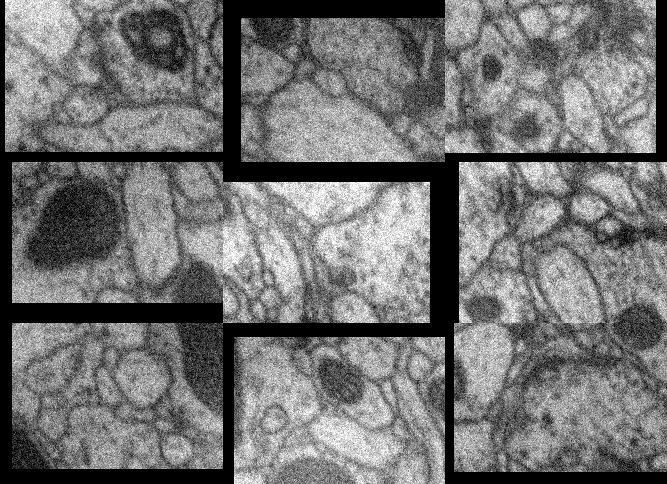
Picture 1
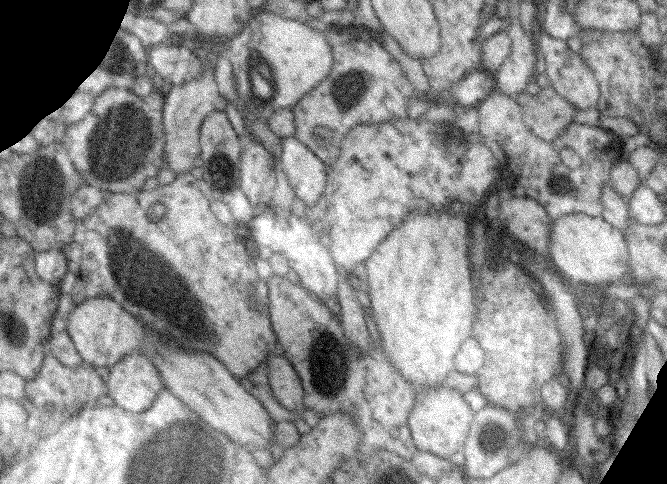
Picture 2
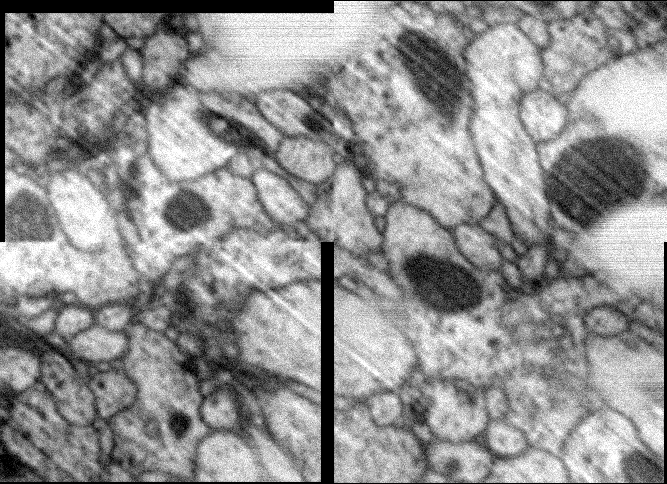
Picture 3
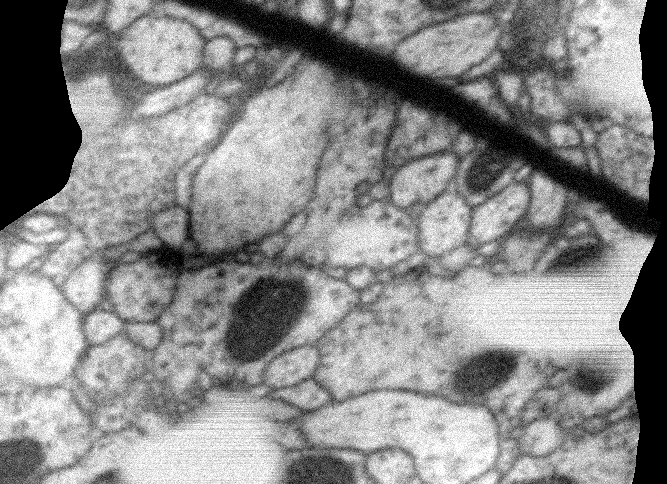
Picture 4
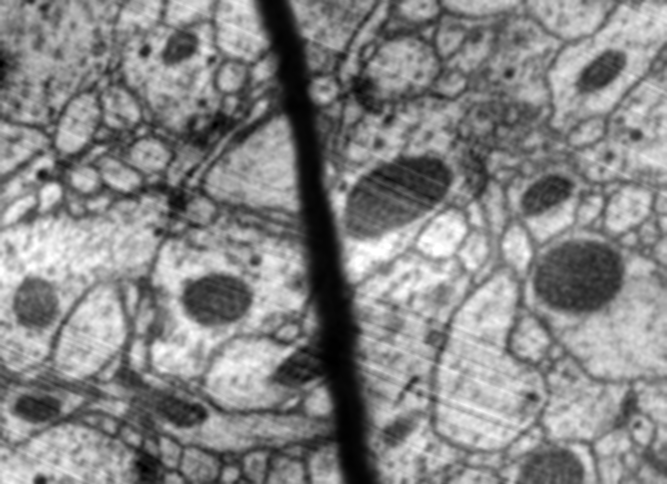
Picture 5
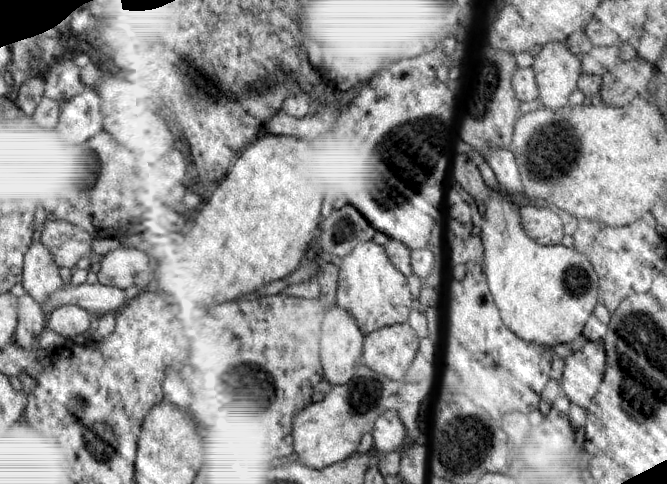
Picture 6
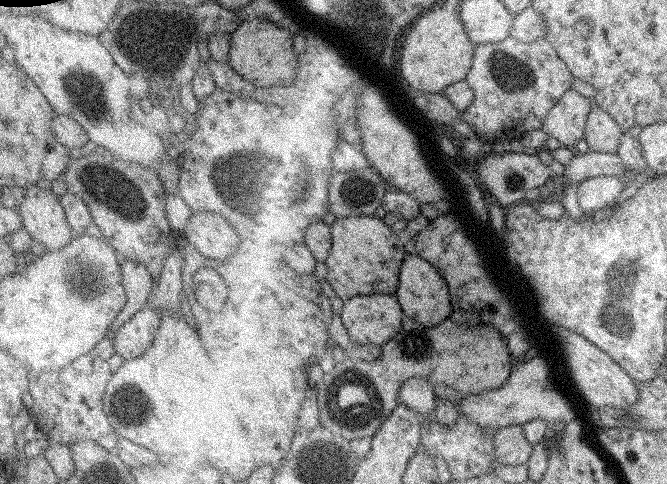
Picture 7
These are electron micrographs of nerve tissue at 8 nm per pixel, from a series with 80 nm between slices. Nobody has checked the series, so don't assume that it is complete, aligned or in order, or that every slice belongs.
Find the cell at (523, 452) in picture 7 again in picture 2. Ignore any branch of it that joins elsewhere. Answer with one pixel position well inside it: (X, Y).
(218, 12)

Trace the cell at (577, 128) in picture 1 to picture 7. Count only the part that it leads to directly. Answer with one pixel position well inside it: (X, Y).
(603, 135)

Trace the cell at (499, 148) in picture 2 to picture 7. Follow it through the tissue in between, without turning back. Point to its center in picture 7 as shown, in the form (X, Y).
(519, 83)

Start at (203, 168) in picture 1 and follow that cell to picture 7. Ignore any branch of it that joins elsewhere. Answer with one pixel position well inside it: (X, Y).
(214, 237)

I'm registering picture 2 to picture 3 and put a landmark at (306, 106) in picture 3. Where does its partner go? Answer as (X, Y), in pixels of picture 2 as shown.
(207, 155)

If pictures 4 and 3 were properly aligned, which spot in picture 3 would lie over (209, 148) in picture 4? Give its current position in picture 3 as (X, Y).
(296, 389)

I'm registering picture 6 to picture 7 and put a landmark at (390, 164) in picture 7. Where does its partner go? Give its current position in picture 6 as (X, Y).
(300, 223)

